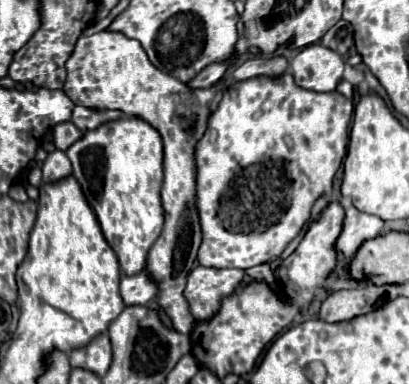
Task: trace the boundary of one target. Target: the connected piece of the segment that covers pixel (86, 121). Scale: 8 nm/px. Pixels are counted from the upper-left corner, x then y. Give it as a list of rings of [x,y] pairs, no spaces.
[[[76,106],[74,108],[74,114],[72,114],[72,122],[82,132],[86,132],[86,130],[98,128],[104,122],[118,120],[118,118],[124,118],[124,116],[126,114],[122,114],[120,110],[90,110],[90,108],[84,108],[84,106]]]

